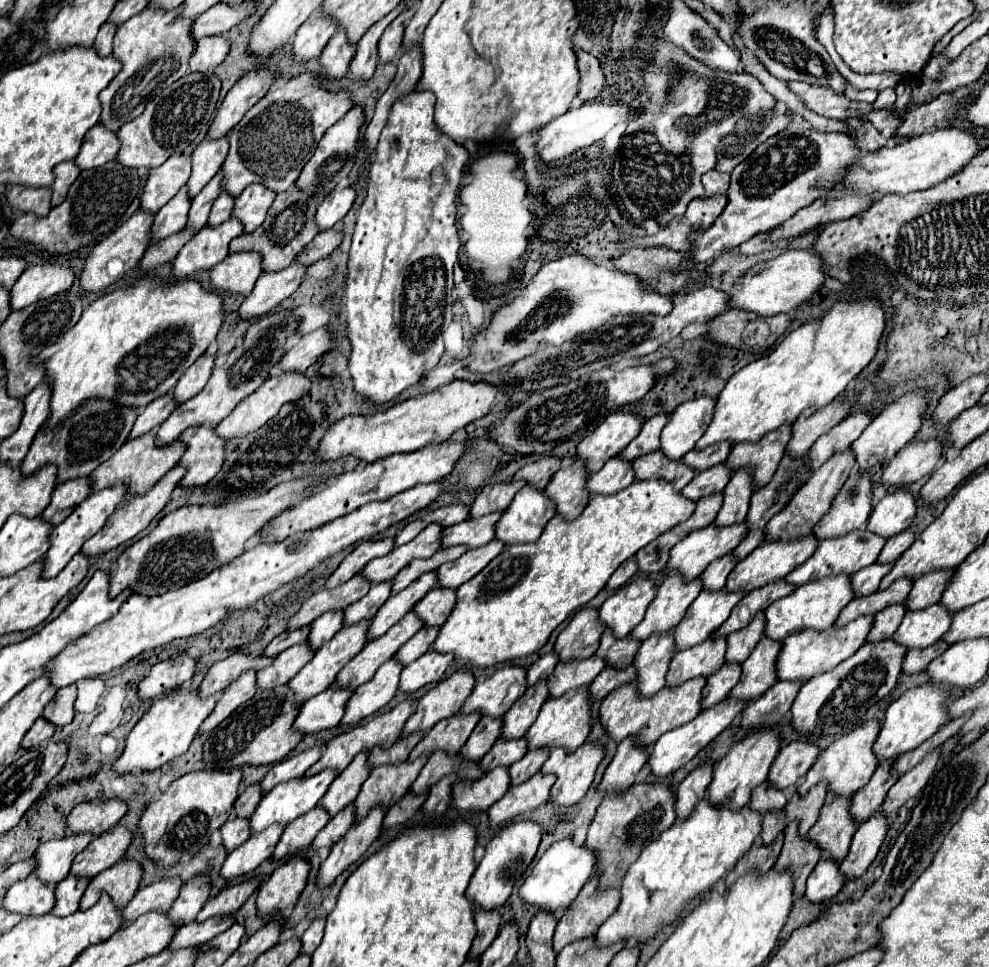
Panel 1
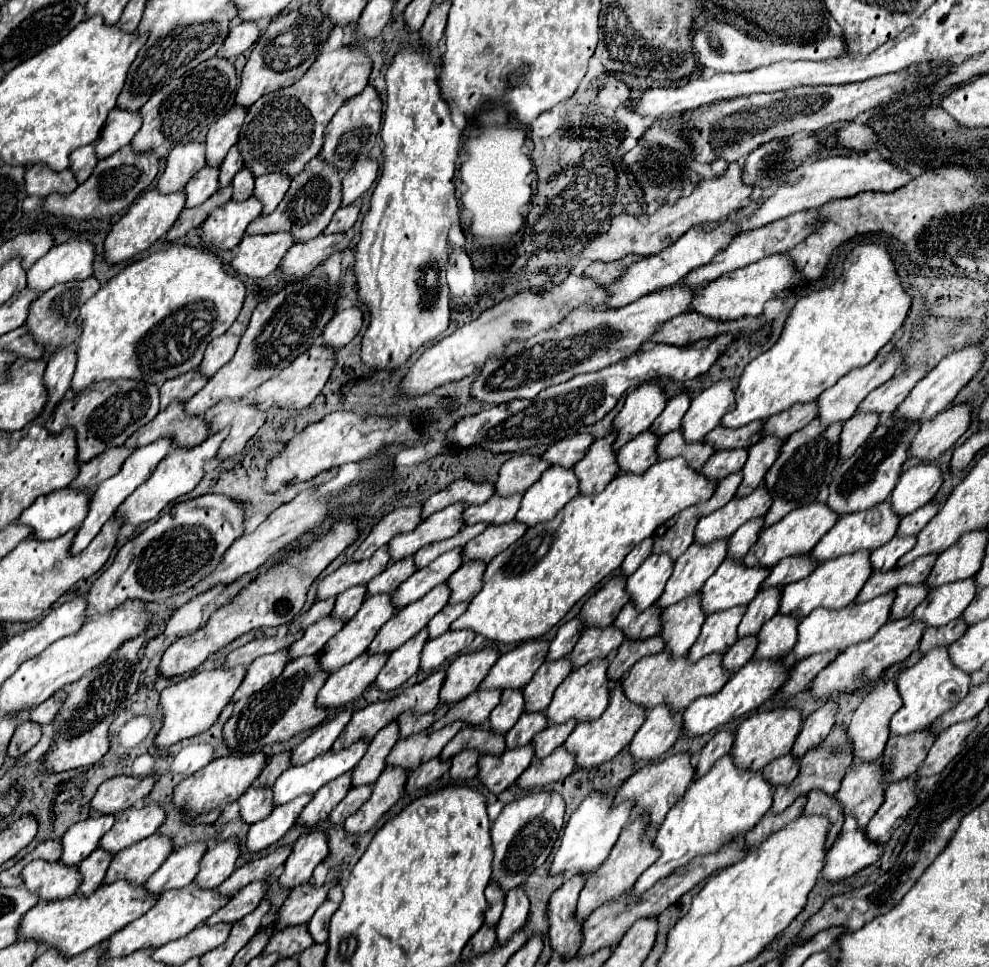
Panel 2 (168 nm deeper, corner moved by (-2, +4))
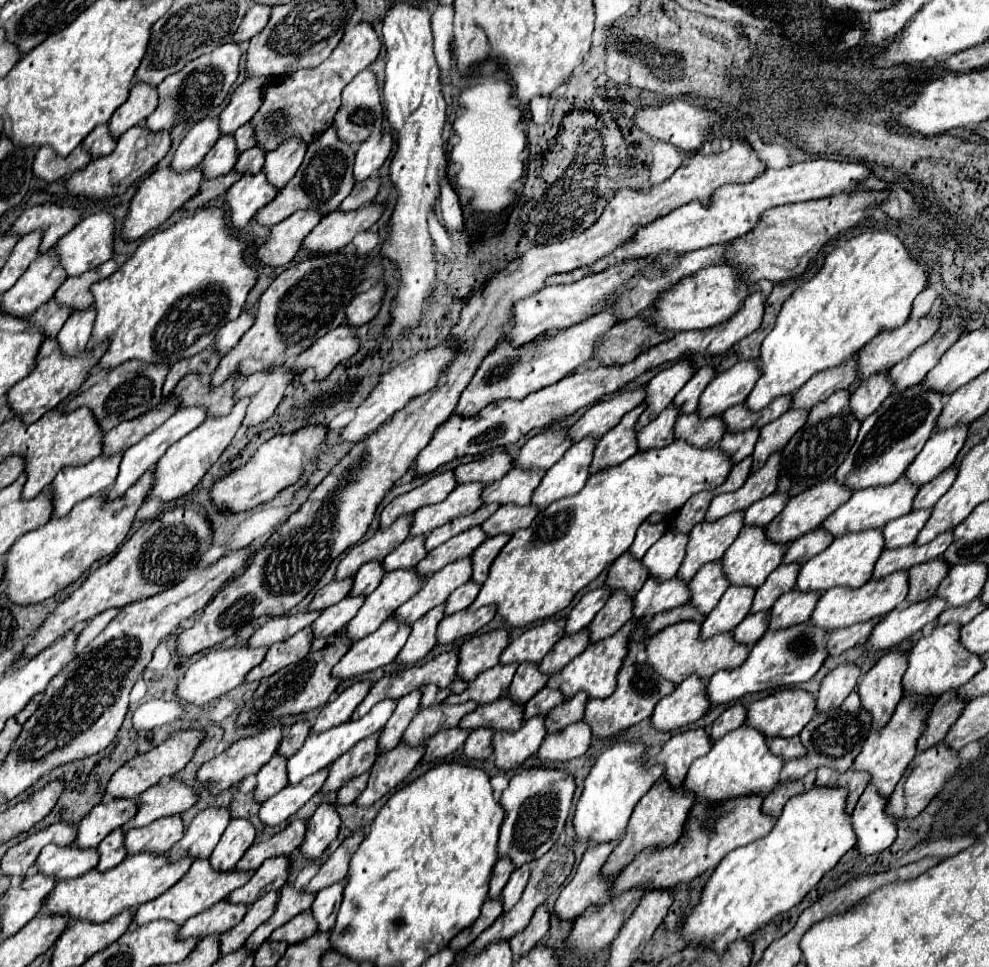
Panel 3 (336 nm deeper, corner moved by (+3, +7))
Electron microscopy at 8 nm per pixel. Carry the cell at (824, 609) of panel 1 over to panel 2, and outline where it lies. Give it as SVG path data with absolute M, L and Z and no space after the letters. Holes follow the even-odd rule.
M866 550L822 562L822 564L818 564L818 568L808 578L782 588L778 614L786 614L786 616L794 616L794 618L802 620L804 616L808 616L816 608L826 608L826 610L844 608L858 596L858 592L862 590L862 586L870 578L870 574L872 574L870 552L866 552Z

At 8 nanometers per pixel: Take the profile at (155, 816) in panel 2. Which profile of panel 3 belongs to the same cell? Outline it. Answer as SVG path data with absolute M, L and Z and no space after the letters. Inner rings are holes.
M167 779L161 785L155 785L141 793L141 803L137 815L123 825L123 831L129 831L131 827L145 827L153 823L155 819L185 813L197 803L197 793L193 787L185 785L179 779Z

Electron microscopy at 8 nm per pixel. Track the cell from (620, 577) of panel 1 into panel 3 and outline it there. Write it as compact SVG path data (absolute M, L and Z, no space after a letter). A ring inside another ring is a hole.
M643 521L641 527L637 529L637 537L631 545L631 553L635 555L635 559L643 559L643 555L647 553L647 549L665 533L665 523L649 523Z

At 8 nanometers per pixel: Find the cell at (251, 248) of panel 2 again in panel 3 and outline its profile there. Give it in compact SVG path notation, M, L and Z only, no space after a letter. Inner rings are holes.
M303 209L293 213L289 219L271 229L271 237L257 251L257 259L271 267L287 265L299 253L303 239L321 219L323 215L317 209Z

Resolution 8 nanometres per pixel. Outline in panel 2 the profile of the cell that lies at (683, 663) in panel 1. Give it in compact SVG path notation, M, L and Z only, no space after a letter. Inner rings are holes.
M736 606L730 610L710 614L702 626L700 636L696 638L694 646L686 654L688 662L696 664L700 658L704 658L706 654L714 654L714 652L726 654L730 646L734 646L734 642L738 640L736 626L740 624L744 610L746 606Z

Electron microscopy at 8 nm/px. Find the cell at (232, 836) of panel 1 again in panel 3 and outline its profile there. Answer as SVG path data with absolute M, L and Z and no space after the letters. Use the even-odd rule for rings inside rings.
M275 753L271 757L271 761L261 767L261 771L257 773L257 787L255 787L257 801L263 803L265 799L269 799L271 795L275 795L277 791L281 791L287 785L285 763L287 763L287 757Z

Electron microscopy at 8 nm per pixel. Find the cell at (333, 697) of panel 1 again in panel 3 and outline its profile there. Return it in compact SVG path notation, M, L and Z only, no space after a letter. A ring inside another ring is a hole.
M393 615L387 617L387 621L375 633L359 639L349 649L349 653L335 665L333 677L349 679L353 675L369 673L377 667L389 665L403 649L409 633L411 627L405 627L405 623L397 623Z

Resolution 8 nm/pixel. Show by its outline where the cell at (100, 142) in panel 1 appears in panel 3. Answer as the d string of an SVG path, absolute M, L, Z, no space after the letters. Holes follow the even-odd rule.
M135 83L131 87L129 99L113 113L113 117L109 121L111 133L115 137L119 137L133 125L143 123L157 109L157 103L159 103L157 87L153 87L149 83Z

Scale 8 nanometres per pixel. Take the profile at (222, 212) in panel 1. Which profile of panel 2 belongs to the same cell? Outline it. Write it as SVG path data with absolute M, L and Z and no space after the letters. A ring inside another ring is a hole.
M242 168L232 180L232 200L244 202L246 198L252 196L252 190L254 190L254 176L250 174L248 168Z

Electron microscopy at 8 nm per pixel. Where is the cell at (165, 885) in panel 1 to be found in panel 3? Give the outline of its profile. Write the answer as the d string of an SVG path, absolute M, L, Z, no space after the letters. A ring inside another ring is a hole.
M209 807L205 811L199 811L195 819L189 823L185 837L171 847L169 851L171 859L173 861L183 857L209 859L229 821L231 821L229 807Z

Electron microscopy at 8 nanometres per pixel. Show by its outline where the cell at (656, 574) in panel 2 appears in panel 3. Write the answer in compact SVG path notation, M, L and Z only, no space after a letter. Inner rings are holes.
M667 531L643 557L643 565L649 569L651 577L669 579L677 573L685 559L689 535Z

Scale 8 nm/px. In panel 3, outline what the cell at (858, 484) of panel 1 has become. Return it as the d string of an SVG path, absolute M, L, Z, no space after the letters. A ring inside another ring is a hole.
M917 383L917 387L909 387L909 391L897 391L897 395L889 395L889 399L885 399L879 409L863 421L859 437L847 459L837 469L835 479L851 489L889 485L897 481L935 431L941 411L943 393L933 393L933 389L923 387L921 383Z

